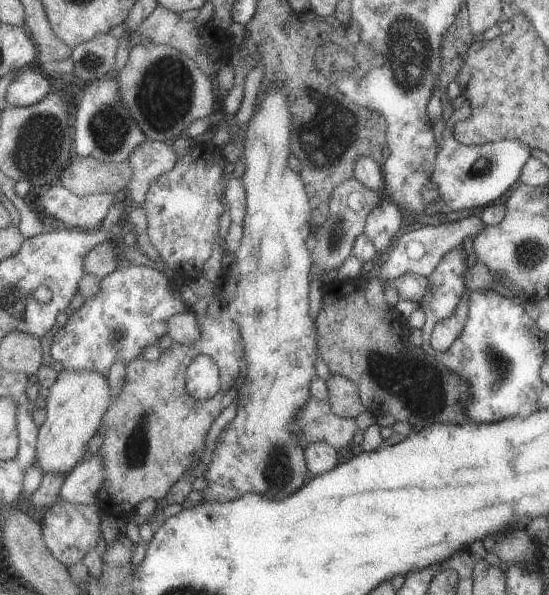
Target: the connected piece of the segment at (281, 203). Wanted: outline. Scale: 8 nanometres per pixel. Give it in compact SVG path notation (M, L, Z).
M271 89L259 103L259 107L254 108L254 114L249 121L249 129L247 129L247 139L245 139L245 157L243 162L246 165L246 171L242 175L243 182L245 183L245 190L248 198L248 213L245 217L245 236L241 241L240 249L237 249L235 257L237 263L233 265L233 269L225 270L225 294L223 295L222 304L219 306L223 312L232 321L235 321L241 329L241 337L245 343L245 355L247 355L247 381L241 385L241 396L237 399L237 410L233 420L229 423L229 427L221 434L221 443L217 445L213 454L208 461L208 470L204 473L207 479L207 489L203 492L204 500L213 503L222 501L233 501L244 496L245 493L263 493L269 499L277 499L283 501L293 495L297 494L309 485L311 481L311 474L309 472L309 461L305 456L306 446L301 445L301 433L296 427L296 419L301 417L301 413L305 411L307 405L312 399L311 385L318 378L317 369L315 369L315 359L320 355L320 334L318 324L321 318L313 319L311 317L311 308L313 305L309 301L309 291L311 291L311 273L313 269L312 253L307 249L307 239L309 235L315 234L316 226L313 224L313 211L310 203L309 193L306 190L305 183L301 174L293 171L289 167L289 157L292 154L292 141L293 136L293 113L291 109L291 101L289 101L289 93L287 89Z

